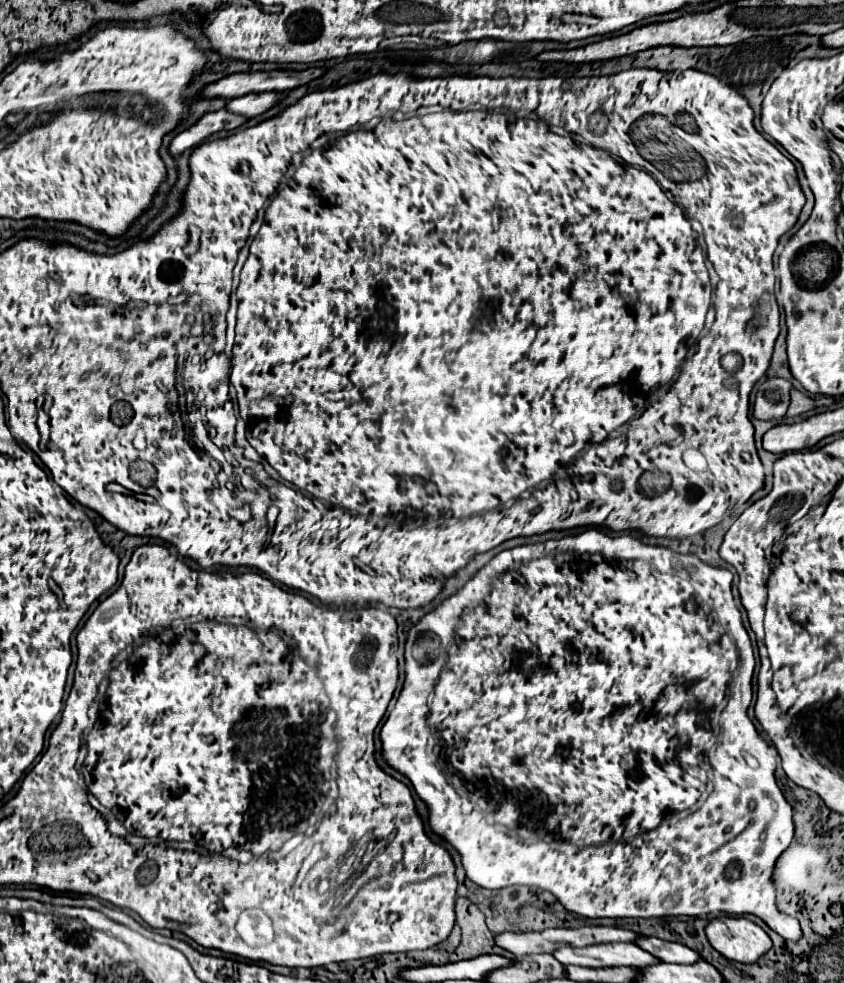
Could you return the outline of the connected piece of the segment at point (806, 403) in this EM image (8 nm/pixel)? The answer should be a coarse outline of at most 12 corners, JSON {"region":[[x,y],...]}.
{"region":[[790,389],[786,417],[794,419],[816,411],[814,399]]}

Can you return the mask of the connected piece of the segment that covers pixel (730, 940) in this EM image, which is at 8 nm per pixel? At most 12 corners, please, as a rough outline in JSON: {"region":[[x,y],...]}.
{"region":[[716,917],[708,943],[726,959],[754,963],[772,941],[750,919]]}

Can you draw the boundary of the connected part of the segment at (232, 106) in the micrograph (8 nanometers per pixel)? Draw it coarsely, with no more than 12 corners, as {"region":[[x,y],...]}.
{"region":[[248,93],[228,101],[226,109],[244,117],[258,117],[286,95]]}

